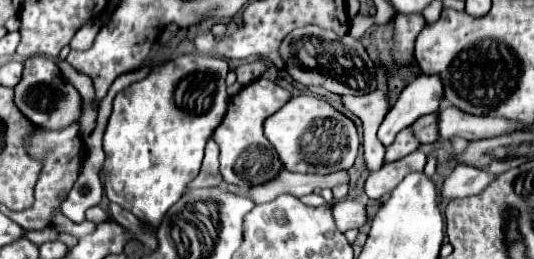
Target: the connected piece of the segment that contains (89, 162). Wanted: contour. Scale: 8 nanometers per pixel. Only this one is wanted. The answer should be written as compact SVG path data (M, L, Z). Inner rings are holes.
M150 64L146 67L141 67L135 71L120 75L112 83L107 92L107 95L101 101L97 116L97 126L91 135L85 139L87 159L85 159L83 173L79 175L79 179L75 181L73 189L71 189L71 193L69 193L69 197L67 197L67 199L65 199L65 203L61 205L61 211L63 211L63 215L65 215L65 217L69 217L73 223L83 223L83 221L85 221L85 211L87 211L89 207L97 205L97 203L101 201L101 197L103 197L103 183L101 183L101 175L99 175L99 171L101 171L101 165L103 165L103 159L105 159L105 155L103 155L103 134L106 129L108 119L112 113L112 103L116 94L119 91L125 89L125 87L131 85L131 83L145 78L153 68L154 65Z

